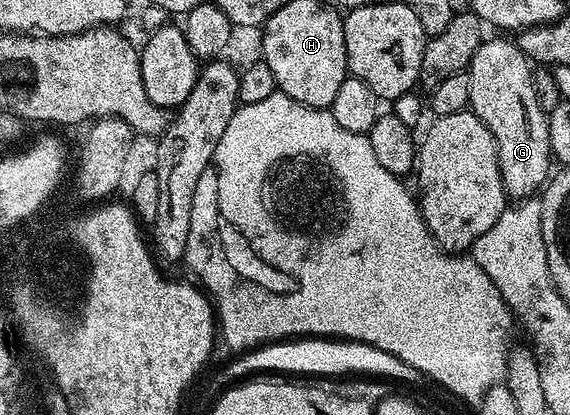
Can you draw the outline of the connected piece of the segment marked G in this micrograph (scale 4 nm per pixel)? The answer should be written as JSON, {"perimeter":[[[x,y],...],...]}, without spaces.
{"perimeter":[[[494,35],[491,39],[483,40],[470,60],[468,70],[468,91],[470,92],[469,108],[482,120],[492,131],[496,139],[498,148],[498,162],[500,163],[500,175],[504,183],[504,191],[507,198],[525,199],[533,197],[545,186],[548,178],[551,176],[552,154],[550,151],[550,140],[548,139],[548,115],[536,103],[536,91],[532,91],[532,62],[529,57],[523,53],[513,40],[505,41],[505,36]]]}

